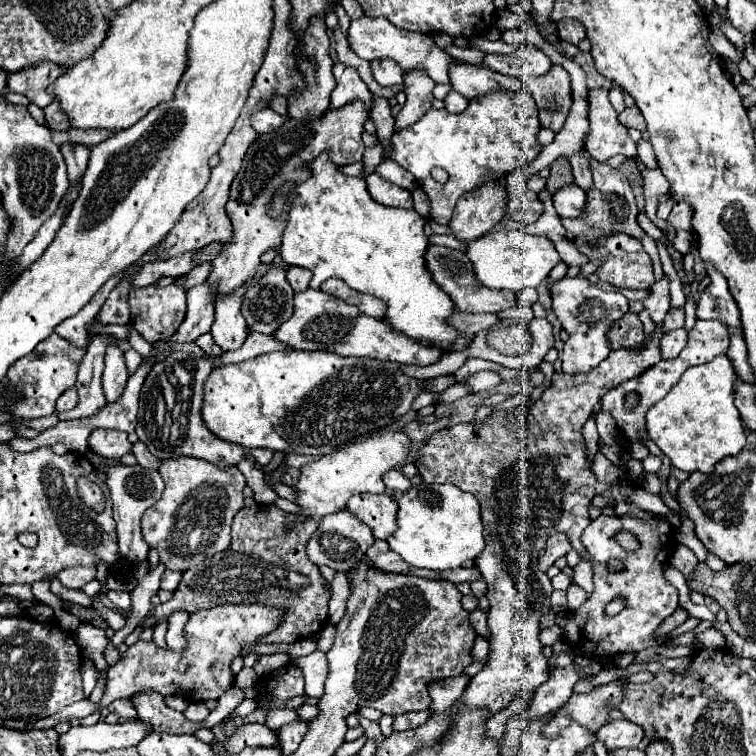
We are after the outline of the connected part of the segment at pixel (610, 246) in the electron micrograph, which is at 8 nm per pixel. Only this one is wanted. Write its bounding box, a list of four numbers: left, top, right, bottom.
[574,234,654,288]

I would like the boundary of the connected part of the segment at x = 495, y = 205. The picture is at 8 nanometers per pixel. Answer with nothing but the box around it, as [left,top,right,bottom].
[450,180,508,242]

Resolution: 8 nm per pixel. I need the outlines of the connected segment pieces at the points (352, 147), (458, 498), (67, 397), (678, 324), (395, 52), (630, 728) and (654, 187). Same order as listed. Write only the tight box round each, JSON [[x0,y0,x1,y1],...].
[[208,100,370,300],[386,484,484,570],[56,388,78,412],[662,308,684,332],[348,16,454,84],[596,718,644,750],[642,168,670,234]]

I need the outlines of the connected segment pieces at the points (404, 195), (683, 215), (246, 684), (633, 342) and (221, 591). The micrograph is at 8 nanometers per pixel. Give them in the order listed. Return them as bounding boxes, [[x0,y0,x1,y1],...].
[[366,172,412,208],[670,202,692,230],[236,668,256,688],[608,312,646,350],[146,504,330,644]]

